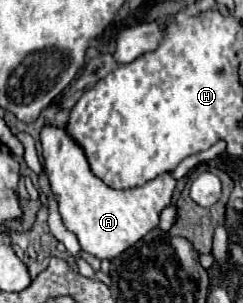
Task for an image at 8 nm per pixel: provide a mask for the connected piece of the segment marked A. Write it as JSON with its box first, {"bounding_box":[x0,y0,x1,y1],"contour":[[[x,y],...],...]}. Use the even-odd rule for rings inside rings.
{"bounding_box":[41,126,177,260],"contour":[[[45,126],[41,132],[41,144],[45,158],[43,168],[59,202],[59,214],[65,228],[77,236],[83,252],[97,256],[99,260],[113,260],[141,240],[149,230],[159,226],[159,216],[163,208],[171,204],[171,194],[177,184],[171,174],[157,176],[143,186],[115,190],[103,184],[103,180],[97,176],[91,176],[83,150],[67,136],[63,128]]]}

